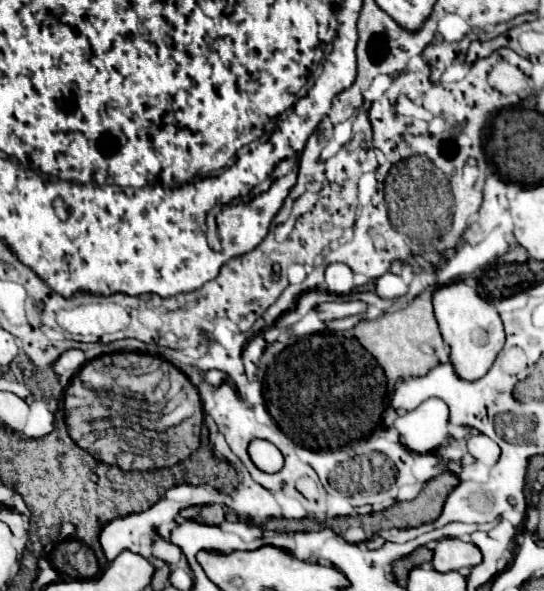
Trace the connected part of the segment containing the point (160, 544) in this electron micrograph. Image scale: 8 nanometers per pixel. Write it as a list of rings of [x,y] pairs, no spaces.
[[[161,537],[161,539],[157,539],[153,543],[153,555],[157,559],[161,559],[163,563],[167,563],[167,565],[175,565],[181,559],[181,549],[177,545],[173,545],[171,541],[167,541],[167,539]]]

